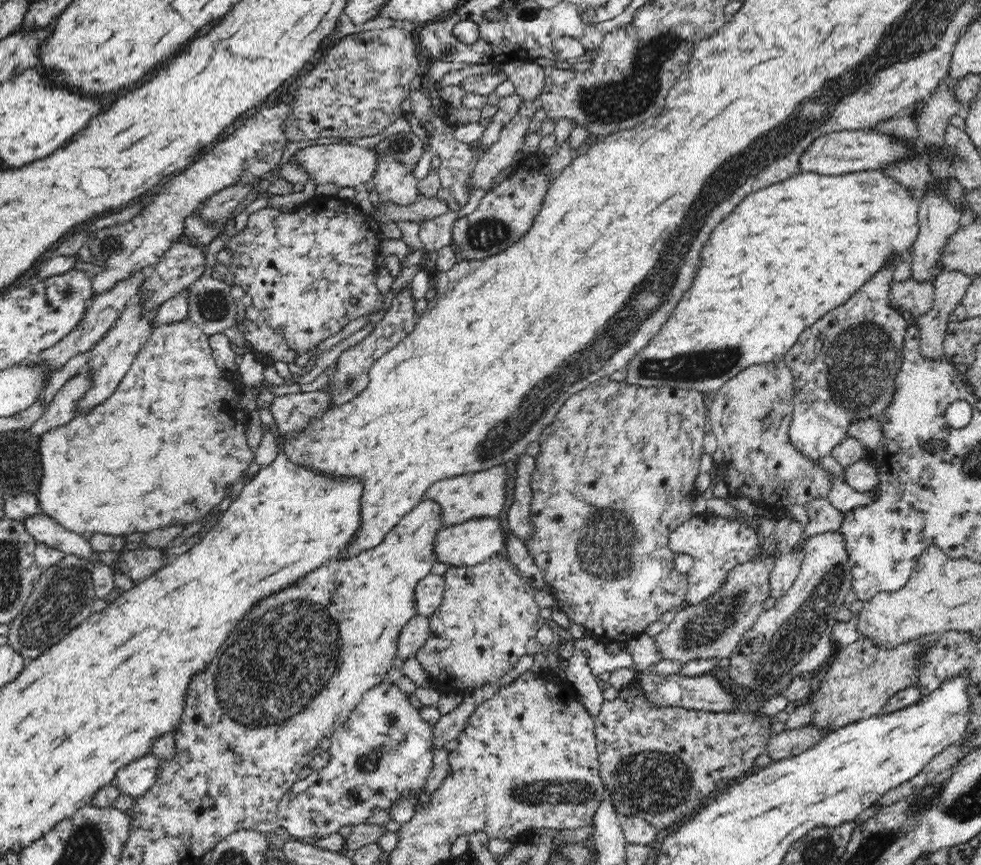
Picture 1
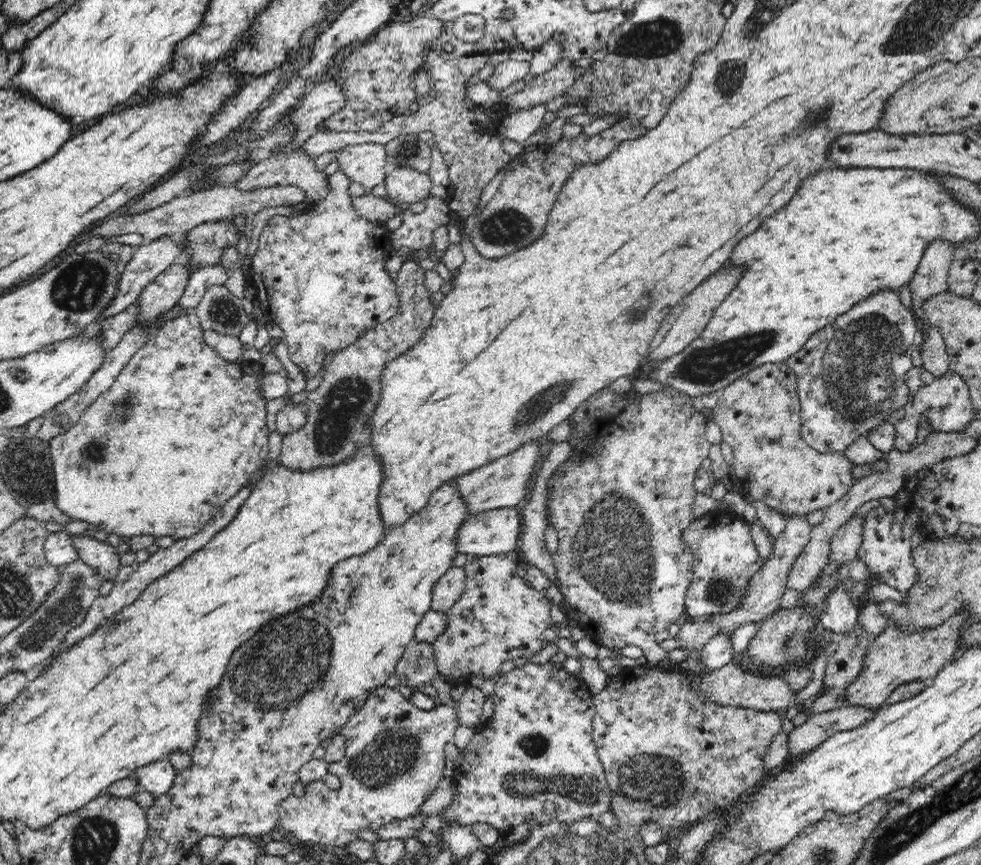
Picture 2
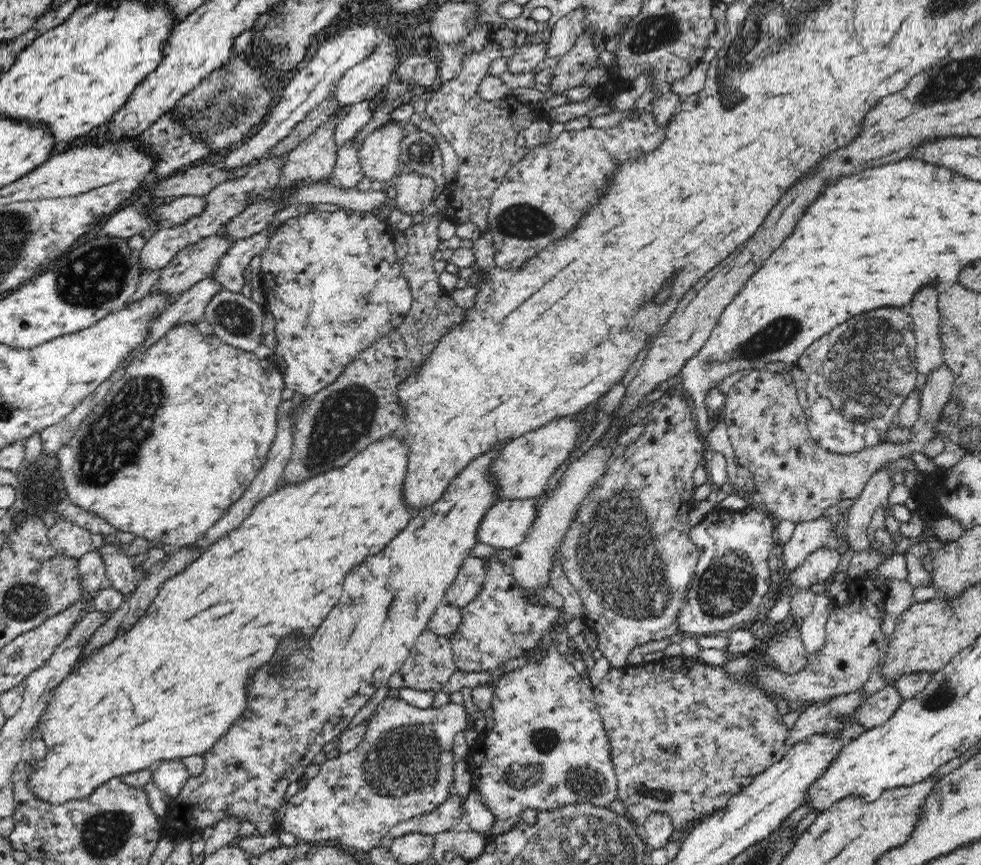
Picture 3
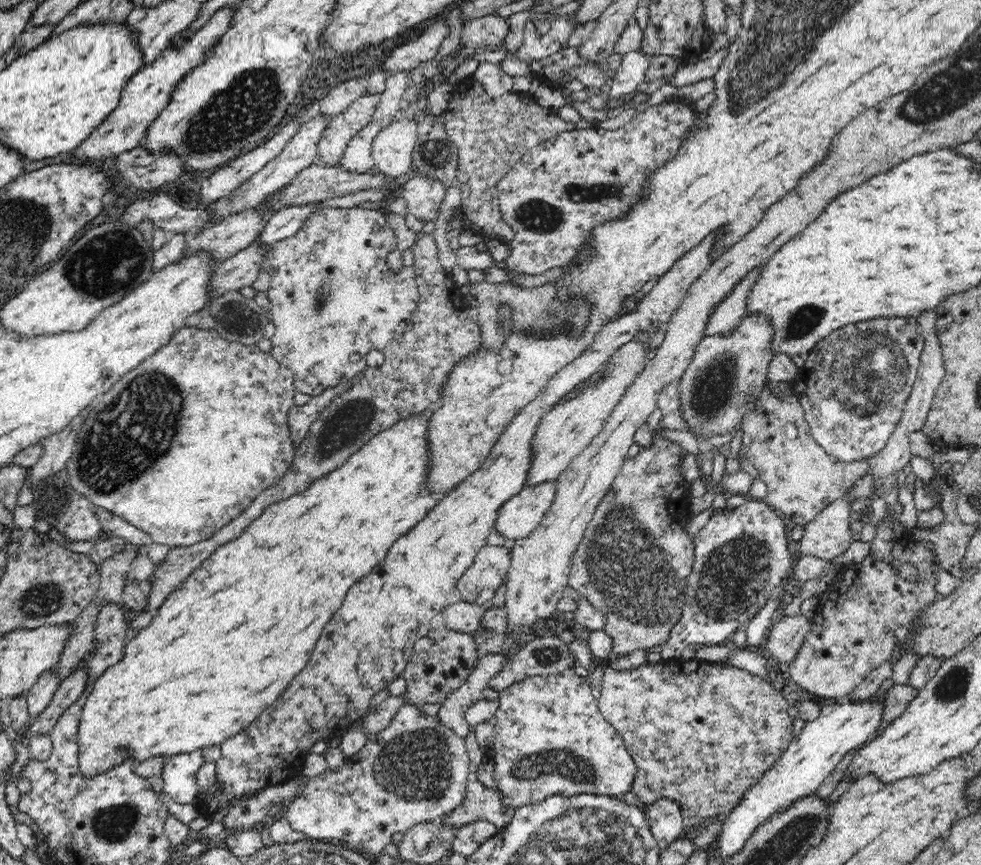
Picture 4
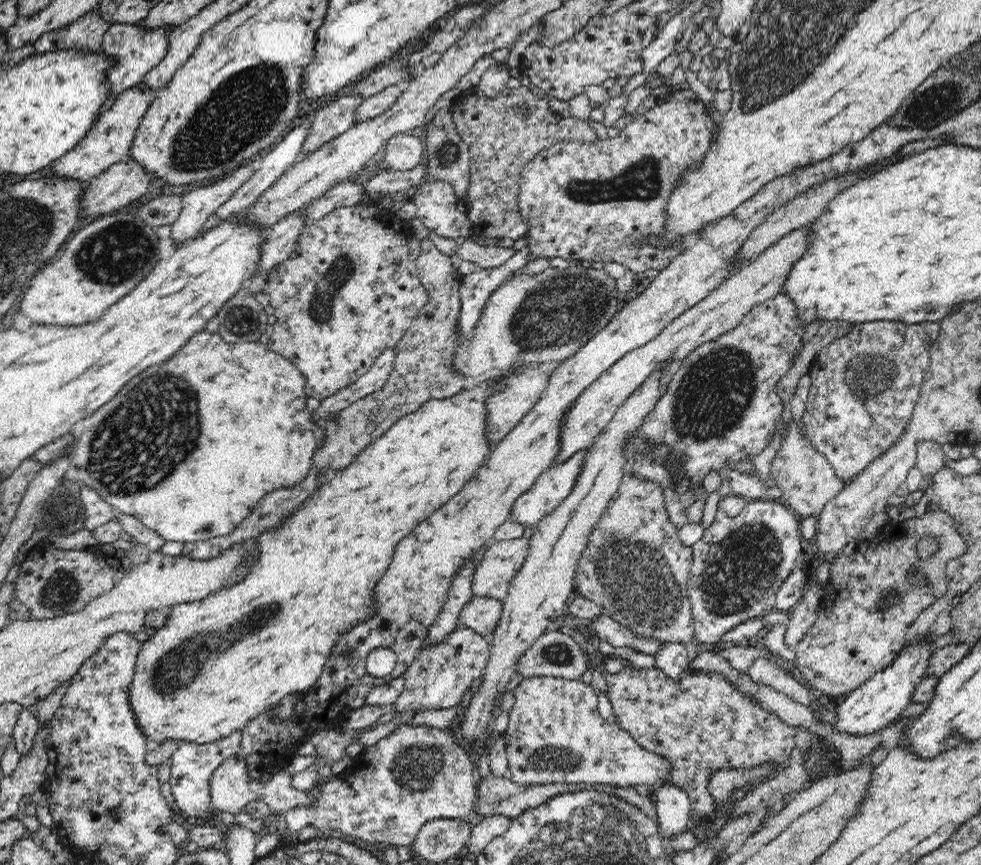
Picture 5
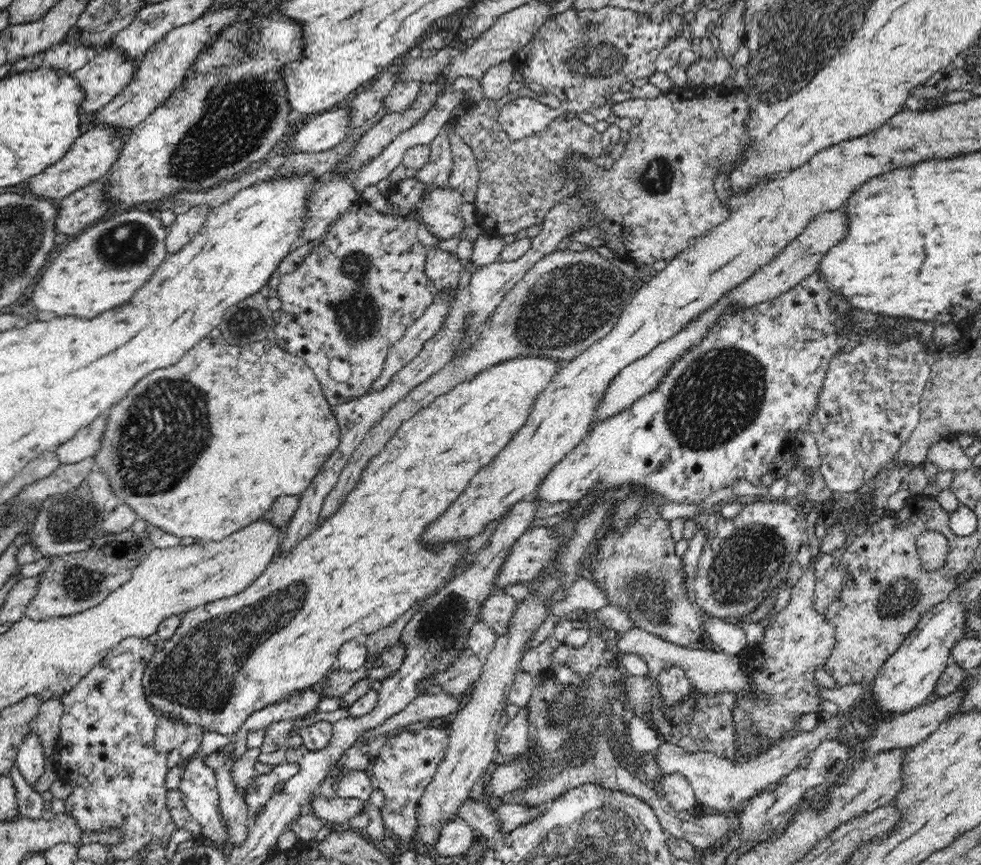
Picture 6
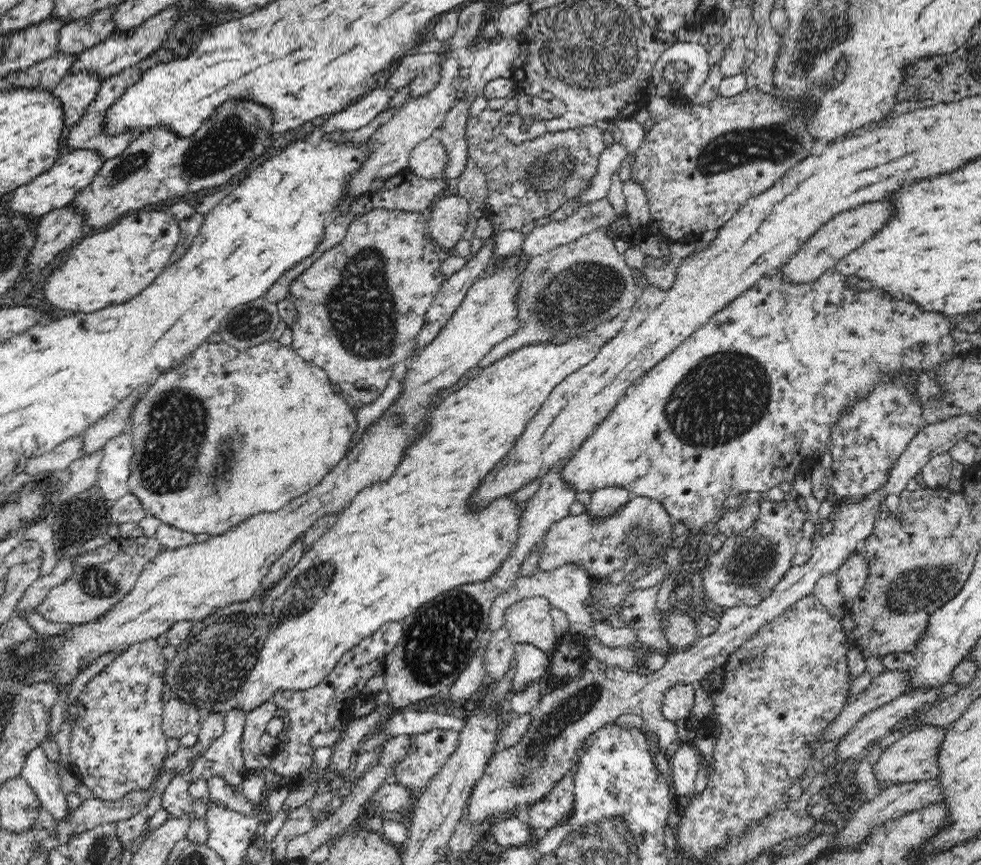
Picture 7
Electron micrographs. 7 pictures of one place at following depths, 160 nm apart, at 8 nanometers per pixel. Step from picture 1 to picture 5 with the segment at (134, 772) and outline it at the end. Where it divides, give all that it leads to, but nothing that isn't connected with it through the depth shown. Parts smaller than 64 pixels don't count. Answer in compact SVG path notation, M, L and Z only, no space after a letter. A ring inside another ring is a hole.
M244 730L234 732L231 736L209 744L198 744L190 741L180 741L176 752L169 758L171 768L172 794L180 811L192 818L206 818L212 816L213 804L211 801L210 783L216 768L228 757L232 757L242 746Z

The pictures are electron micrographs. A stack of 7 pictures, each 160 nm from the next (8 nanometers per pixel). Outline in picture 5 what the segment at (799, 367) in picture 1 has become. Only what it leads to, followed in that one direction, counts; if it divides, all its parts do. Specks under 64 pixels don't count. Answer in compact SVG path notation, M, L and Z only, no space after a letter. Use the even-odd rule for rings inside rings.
M874 321L855 323L853 329L843 337L833 340L826 347L817 352L815 360L809 368L809 376L811 377L812 390L806 402L806 409L803 415L802 428L805 435L810 439L810 443L818 453L828 459L832 465L833 472L846 485L855 476L858 476L864 468L866 468L873 460L886 452L895 442L903 435L905 428L908 426L909 420L912 418L917 401L919 400L920 389L922 383L929 372L929 361L931 360L929 348L932 340L928 337L925 328L918 324L910 324L902 321Z

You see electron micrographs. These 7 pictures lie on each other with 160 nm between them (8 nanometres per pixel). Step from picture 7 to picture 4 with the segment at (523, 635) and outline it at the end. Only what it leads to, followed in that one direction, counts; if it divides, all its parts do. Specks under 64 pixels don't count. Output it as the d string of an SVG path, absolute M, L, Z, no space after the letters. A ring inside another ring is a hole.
M462 601L452 604L443 611L446 629L474 635L482 630L482 620L487 606Z

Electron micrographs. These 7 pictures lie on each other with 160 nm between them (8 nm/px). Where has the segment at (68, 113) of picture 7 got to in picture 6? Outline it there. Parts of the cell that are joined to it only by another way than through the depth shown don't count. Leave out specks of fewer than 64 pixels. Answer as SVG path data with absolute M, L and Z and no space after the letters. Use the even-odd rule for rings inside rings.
M108 47L100 50L88 64L71 73L84 93L79 114L89 116L120 94L120 90L132 80L136 66L137 62L128 59L116 47Z

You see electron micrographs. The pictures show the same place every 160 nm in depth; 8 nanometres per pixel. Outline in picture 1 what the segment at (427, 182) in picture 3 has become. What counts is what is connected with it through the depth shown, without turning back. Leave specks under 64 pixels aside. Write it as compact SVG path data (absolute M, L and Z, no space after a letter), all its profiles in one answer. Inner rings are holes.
M391 159L377 162L374 173L374 190L385 200L396 204L408 205L421 198L418 191L418 178L414 171L408 170L404 163Z

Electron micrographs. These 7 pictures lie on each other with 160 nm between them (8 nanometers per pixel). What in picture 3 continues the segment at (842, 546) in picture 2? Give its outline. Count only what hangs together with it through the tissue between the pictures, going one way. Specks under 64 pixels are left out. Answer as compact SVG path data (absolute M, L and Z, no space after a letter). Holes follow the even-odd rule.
M882 464L876 472L868 478L866 486L860 496L854 499L853 506L847 511L848 526L846 526L846 540L850 542L852 550L868 548L868 526L878 506L888 507L888 496L892 492L893 469L887 464Z

